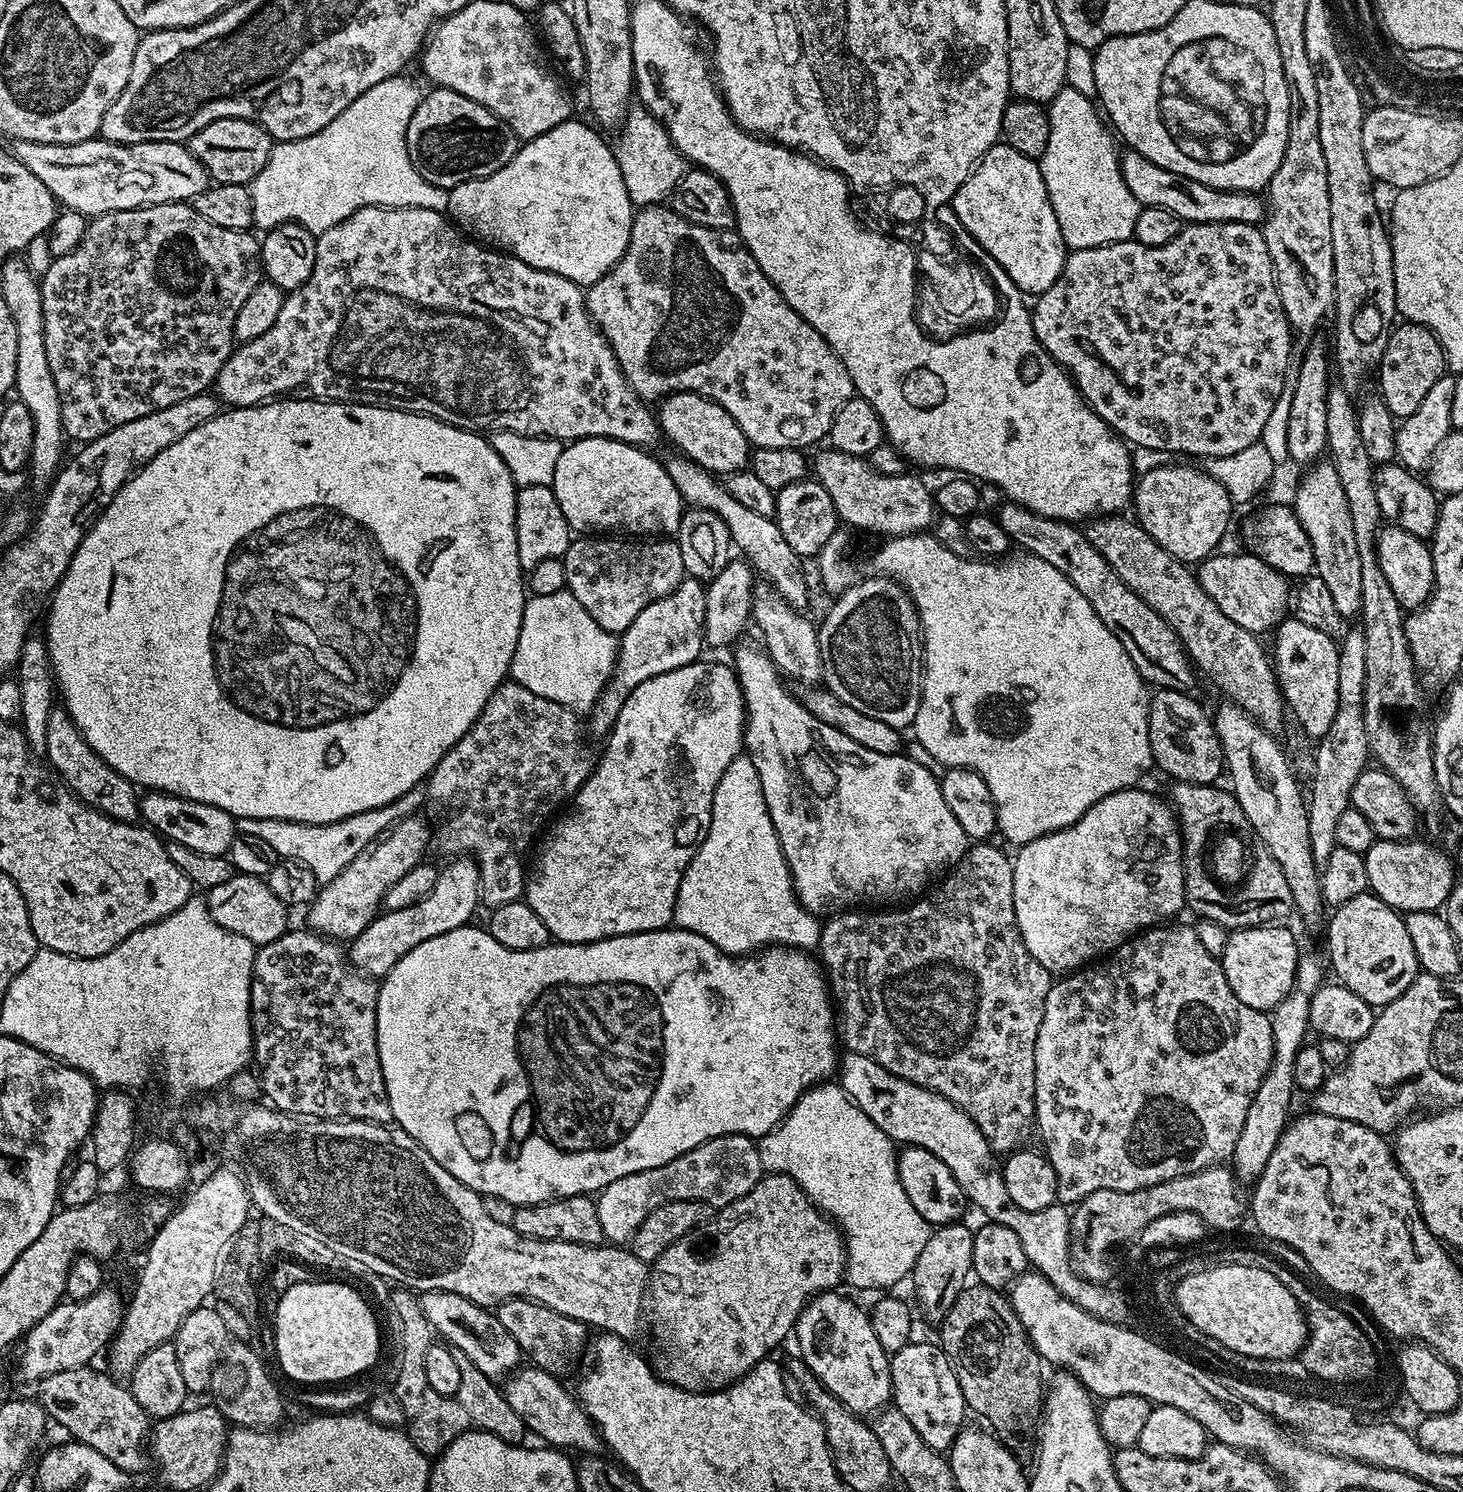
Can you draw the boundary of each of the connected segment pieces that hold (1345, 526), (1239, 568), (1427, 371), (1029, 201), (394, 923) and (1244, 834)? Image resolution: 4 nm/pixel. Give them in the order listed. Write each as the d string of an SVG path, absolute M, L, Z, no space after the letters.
M1317 462L1307 469L1304 481L1296 488L1294 511L1302 530L1312 543L1316 562L1315 575L1326 582L1338 614L1343 618L1361 615L1362 600L1362 565L1359 562L1358 547L1354 538L1353 522L1350 518L1350 506L1347 505L1346 493L1338 478L1338 470L1331 462Z
M1214 554L1196 568L1200 585L1226 618L1233 619L1244 630L1256 635L1273 631L1284 619L1283 611L1290 602L1289 579L1265 563L1258 554Z
M1409 322L1400 325L1393 331L1392 337L1389 338L1386 350L1382 354L1378 365L1378 376L1380 372L1380 390L1378 392L1383 397L1392 415L1396 418L1406 418L1410 414L1414 414L1414 410L1418 410L1418 406L1422 406L1422 398L1430 393L1430 388L1434 385L1434 382L1438 382L1440 376L1445 375L1446 363L1443 347L1430 329Z
M997 142L972 169L966 182L962 182L950 201L951 208L956 215L955 223L967 230L972 240L976 239L975 247L985 257L994 258L1000 269L1006 270L1021 294L1035 298L1056 284L1069 249L1064 247L1062 230L1058 230L1058 218L1054 218L1054 206L1050 206L1050 194L1046 194L1046 182L1037 161L1018 154L1009 144Z
M452 858L449 860L452 861L445 868L441 867L437 871L434 890L430 890L430 894L426 894L426 898L422 898L422 902L418 902L414 906L405 906L403 910L381 911L366 926L366 930L362 930L362 934L358 934L356 939L351 941L351 963L364 975L383 978L390 970L394 970L394 966L399 960L406 958L406 954L410 954L410 950L414 950L414 946L422 946L422 942L430 942L430 938L438 938L438 934L446 934L450 930L463 928L471 921L468 919L475 914L476 907L481 907L482 904L480 899L480 868L471 858Z
M1176 782L1171 786L1173 788L1172 796L1170 795L1170 804L1178 817L1180 834L1184 838L1184 899L1187 907L1189 909L1192 907L1194 911L1198 912L1198 916L1201 919L1218 922L1223 928L1229 930L1266 926L1283 921L1280 919L1286 917L1289 912L1291 914L1295 904L1293 902L1293 895L1290 892L1290 886L1288 886L1286 881L1286 876L1284 872L1282 872L1282 868L1279 866L1277 860L1270 854L1270 850L1262 838L1258 836L1258 832L1251 826L1249 818L1246 817L1246 814L1242 813L1241 804L1238 803L1235 795L1227 789L1225 789L1225 791L1220 790L1220 787L1215 785L1181 784Z

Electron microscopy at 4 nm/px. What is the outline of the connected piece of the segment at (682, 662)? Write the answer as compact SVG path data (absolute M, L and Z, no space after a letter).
M685 578L670 594L650 602L650 606L646 606L646 610L642 610L642 614L638 614L638 618L630 622L628 629L619 633L616 667L612 670L612 679L594 702L587 717L587 731L600 738L607 737L626 698L639 684L646 682L646 678L654 678L658 674L666 674L670 670L697 663L701 659L700 651L705 651L706 648L705 622L706 588L701 581Z

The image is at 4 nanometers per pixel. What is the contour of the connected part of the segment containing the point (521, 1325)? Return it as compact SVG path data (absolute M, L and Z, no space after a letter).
M506 1300L502 1304L495 1305L494 1311L498 1322L514 1334L514 1342L518 1342L521 1353L528 1356L533 1365L553 1374L561 1374L567 1368L575 1366L584 1347L589 1347L590 1329L588 1325L578 1322L574 1318L566 1318L566 1314L558 1314L550 1310L545 1304L538 1304L535 1300Z

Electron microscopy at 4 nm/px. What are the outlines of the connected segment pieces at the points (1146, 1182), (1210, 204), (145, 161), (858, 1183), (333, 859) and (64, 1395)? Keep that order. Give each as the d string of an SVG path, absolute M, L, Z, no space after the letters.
M1175 924L1157 926L1133 935L1095 966L1085 966L1057 979L1046 994L1046 1010L1042 1026L1038 1026L1038 1038L1034 1042L1034 1124L1037 1129L1040 1127L1040 1136L1044 1139L1043 1151L1056 1171L1056 1199L1065 1206L1075 1205L1097 1190L1142 1190L1143 1187L1154 1186L1182 1175L1192 1175L1227 1161L1238 1142L1238 1134L1242 1134L1250 1102L1258 1086L1262 1086L1262 1078L1270 1070L1271 1019L1265 1013L1246 1006L1246 1002L1238 1002L1234 990L1230 990L1230 982L1226 982L1221 961L1212 956L1210 950L1202 946L1202 942L1198 942L1195 927Z
M1131 150L1123 153L1120 169L1124 172L1126 186L1130 186L1130 194L1134 194L1140 205L1146 208L1162 206L1162 210L1178 214L1181 222L1189 224L1242 222L1259 225L1266 215L1266 200L1263 195L1255 192L1230 192L1227 188L1211 188L1202 182L1194 182L1194 178L1162 170L1162 166L1154 166L1150 158L1142 158Z
M103 138L73 144L18 140L14 155L67 211L78 212L85 218L151 204L191 202L210 187L210 177L202 162L198 162L187 143L174 140L137 144L115 144Z
M825 1082L809 1088L808 1091L798 1098L796 1105L789 1110L784 1121L774 1131L769 1132L767 1136L759 1137L758 1147L760 1149L760 1161L765 1173L777 1176L789 1176L791 1180L798 1182L800 1189L812 1199L813 1206L820 1209L840 1229L844 1237L844 1246L848 1249L846 1280L851 1287L874 1287L881 1290L890 1290L900 1279L906 1279L910 1276L915 1262L918 1261L918 1254L921 1254L922 1248L926 1246L927 1240L933 1234L933 1225L928 1224L926 1218L922 1218L922 1214L918 1214L918 1210L914 1210L910 1198L906 1198L906 1190L902 1190L897 1145L886 1133L878 1130L878 1126L874 1126L874 1122L870 1122L870 1118L866 1118L866 1114L862 1114L862 1110L845 1094L839 1083Z
M423 787L412 788L402 798L390 802L381 808L366 810L362 814L354 814L345 820L330 822L329 824L303 824L302 822L290 822L289 820L279 820L278 818L258 818L257 820L236 820L237 833L245 832L254 834L254 838L263 838L282 860L297 860L302 862L314 874L317 885L329 884L370 842L393 828L400 820L413 815L417 811L416 807L420 803L425 803L426 792Z
M95 1367L62 1370L39 1381L35 1399L44 1408L49 1421L57 1420L73 1441L93 1447L124 1472L135 1474L149 1467L146 1441L150 1436L150 1418L138 1406L131 1391L124 1388L107 1371L95 1372Z

